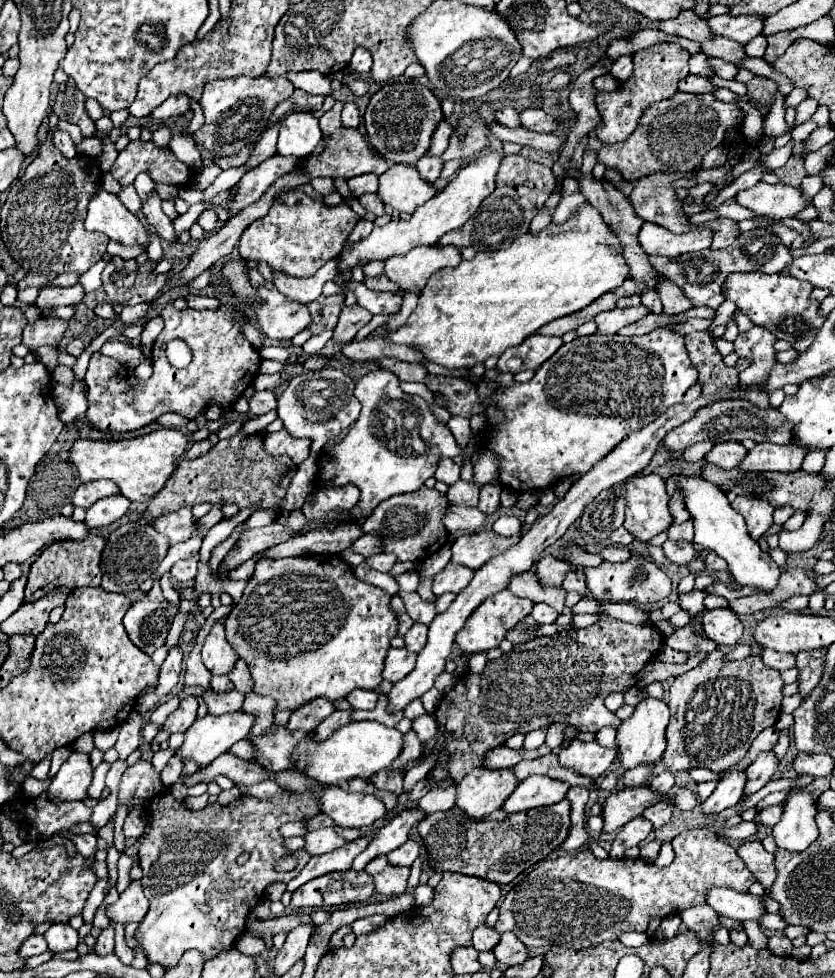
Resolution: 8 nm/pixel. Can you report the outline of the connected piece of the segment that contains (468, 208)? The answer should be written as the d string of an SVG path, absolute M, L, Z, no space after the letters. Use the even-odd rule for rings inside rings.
M494 150L484 152L484 156L478 156L476 160L466 164L442 192L438 192L432 200L422 204L412 214L412 218L408 222L404 222L404 220L390 220L386 226L380 226L380 228L374 226L374 230L370 232L368 238L352 242L348 246L344 244L340 254L338 254L338 260L336 260L338 272L352 270L356 266L366 266L372 260L382 260L384 262L384 260L388 260L392 256L406 254L406 252L410 252L412 248L416 248L420 244L434 246L434 244L438 244L438 238L442 234L462 228L464 222L478 210L480 202L486 196L490 196L490 192L494 190L494 178L496 178L500 160L502 160L502 156L498 152L494 152Z

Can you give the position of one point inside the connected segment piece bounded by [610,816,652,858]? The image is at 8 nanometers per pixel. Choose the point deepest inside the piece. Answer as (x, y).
(633, 833)

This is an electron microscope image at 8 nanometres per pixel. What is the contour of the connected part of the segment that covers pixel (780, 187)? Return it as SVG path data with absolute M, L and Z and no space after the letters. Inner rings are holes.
M758 182L754 188L736 194L736 202L744 208L778 218L794 218L800 210L810 206L810 200L804 198L802 190L788 184L764 184Z

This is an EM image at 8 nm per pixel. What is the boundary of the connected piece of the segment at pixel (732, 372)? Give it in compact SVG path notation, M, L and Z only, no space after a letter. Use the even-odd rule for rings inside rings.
M692 332L684 336L684 344L700 374L698 382L704 384L704 396L718 396L738 386L738 370L724 366L720 352L712 344L710 332Z

